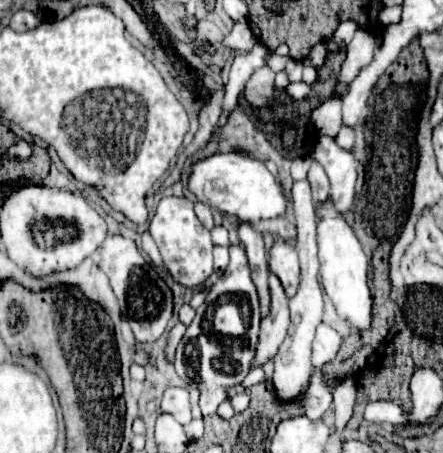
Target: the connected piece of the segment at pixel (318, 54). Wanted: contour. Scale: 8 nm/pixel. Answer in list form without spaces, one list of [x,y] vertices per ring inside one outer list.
[[[316,44],[316,46],[310,50],[310,56],[304,58],[302,62],[316,68],[316,66],[322,66],[324,58],[326,58],[326,46],[324,46],[324,44]]]

